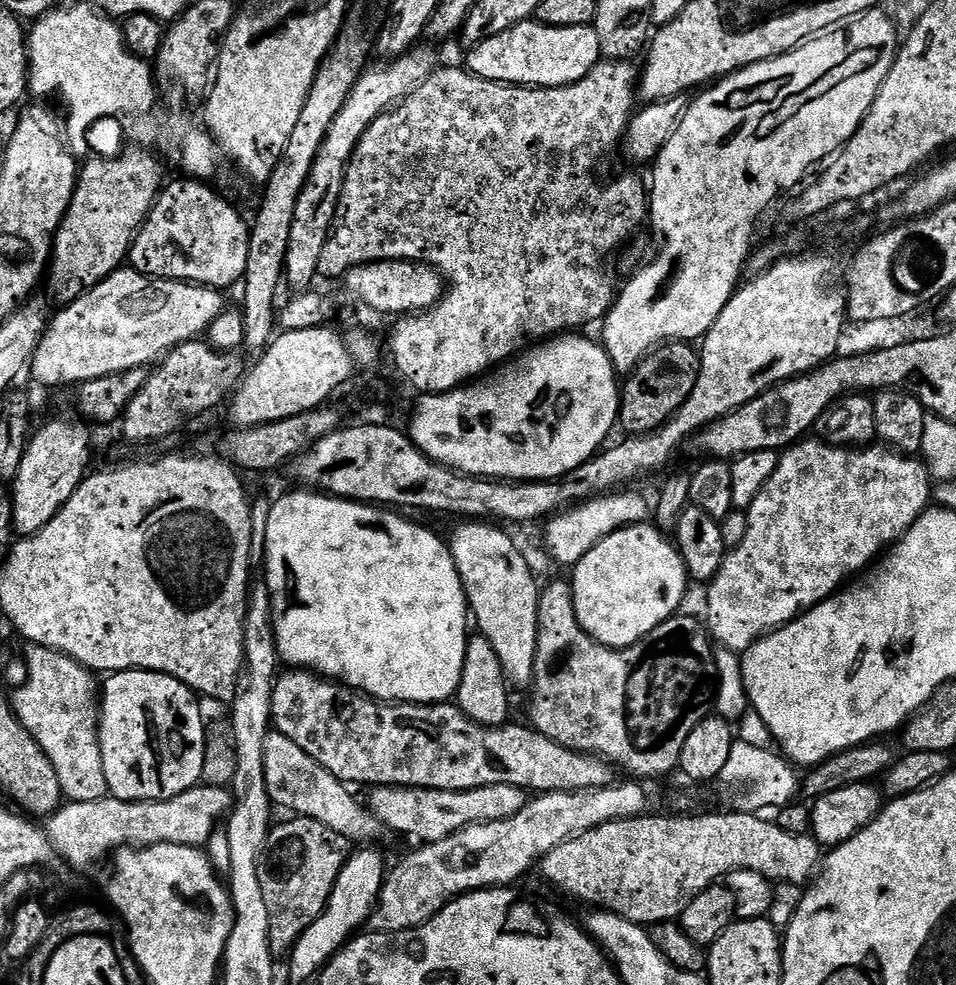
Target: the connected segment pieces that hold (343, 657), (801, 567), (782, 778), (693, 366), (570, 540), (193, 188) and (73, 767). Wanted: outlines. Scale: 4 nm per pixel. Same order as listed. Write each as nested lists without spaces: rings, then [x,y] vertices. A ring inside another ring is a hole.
[[[296,490],[300,492],[288,492],[281,500],[278,498],[272,500],[272,509],[270,510],[270,522],[266,522],[266,546],[264,547],[264,555],[262,563],[266,572],[266,587],[272,596],[272,619],[276,621],[276,648],[280,651],[281,661],[285,665],[291,666],[296,670],[307,670],[317,673],[333,682],[339,682],[354,688],[357,692],[362,692],[366,696],[373,697],[381,702],[399,702],[401,704],[443,704],[451,701],[455,697],[460,679],[462,678],[462,662],[466,658],[466,646],[470,639],[470,631],[468,632],[468,624],[470,628],[470,609],[468,607],[468,599],[464,593],[464,587],[460,581],[460,575],[456,569],[456,564],[452,561],[452,550],[447,543],[444,544],[431,532],[428,528],[423,528],[420,524],[411,524],[407,520],[407,515],[401,514],[396,510],[385,510],[380,506],[370,504],[362,504],[354,500],[342,500],[338,496],[330,496],[321,494],[316,490]]]
[[[804,438],[799,442],[793,443],[777,459],[774,474],[762,486],[758,498],[746,509],[748,514],[748,525],[746,526],[746,538],[737,548],[731,549],[725,555],[722,566],[718,574],[707,585],[708,588],[708,620],[706,627],[710,633],[711,639],[715,641],[721,649],[737,654],[743,654],[746,649],[756,643],[761,636],[767,636],[770,632],[775,632],[784,624],[796,620],[799,616],[808,612],[815,604],[820,604],[827,600],[829,596],[836,595],[838,589],[845,583],[851,572],[863,573],[887,549],[896,543],[900,537],[908,533],[908,527],[921,516],[930,504],[930,497],[933,495],[934,484],[930,479],[927,468],[919,459],[911,455],[897,452],[887,446],[837,446],[834,444],[825,444],[819,438]]]
[[[751,706],[744,712],[736,724],[736,736],[730,748],[728,761],[722,768],[719,781],[736,791],[732,796],[736,799],[735,811],[761,813],[766,808],[771,810],[791,803],[799,793],[800,778],[796,776],[795,767],[781,755],[772,754],[764,749],[773,743],[769,728],[762,721],[762,716]],[[741,739],[741,740],[740,740]],[[741,786],[746,788],[740,792]],[[796,794],[796,796],[795,796]]]
[[[665,342],[655,350],[648,353],[640,364],[627,377],[628,381],[623,381],[620,394],[620,415],[618,417],[619,427],[625,428],[625,433],[634,436],[645,436],[647,432],[652,432],[655,428],[660,428],[674,413],[679,412],[680,407],[690,398],[694,390],[694,382],[700,373],[700,357],[697,349],[688,342]]]
[[[620,490],[615,494],[601,494],[590,500],[569,507],[563,514],[557,514],[547,521],[548,529],[544,532],[544,544],[548,552],[560,564],[575,566],[600,540],[606,539],[620,528],[632,524],[643,524],[649,519],[650,504],[632,490]]]
[[[183,178],[167,185],[156,199],[156,205],[136,233],[130,253],[131,267],[143,276],[162,280],[182,280],[185,284],[198,284],[206,288],[228,290],[231,284],[239,285],[246,270],[249,225],[244,224],[240,212],[228,200],[223,200],[207,183],[195,178]]]
[[[35,646],[27,650],[29,651],[28,656],[26,655],[28,677],[24,684],[15,689],[16,693],[14,691],[11,693],[12,709],[22,722],[22,726],[26,726],[34,742],[42,746],[46,758],[50,758],[54,774],[58,774],[58,782],[64,791],[63,799],[74,804],[98,802],[109,795],[109,790],[100,749],[100,700],[97,677],[91,668],[84,668],[77,660],[63,656],[61,652]]]

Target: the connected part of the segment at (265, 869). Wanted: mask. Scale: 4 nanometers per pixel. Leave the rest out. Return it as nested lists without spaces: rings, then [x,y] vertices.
[[[308,816],[288,818],[285,824],[279,824],[269,831],[258,866],[262,899],[270,913],[268,941],[276,958],[291,953],[301,934],[324,913],[334,882],[338,882],[342,866],[346,866],[354,851],[351,840]]]

